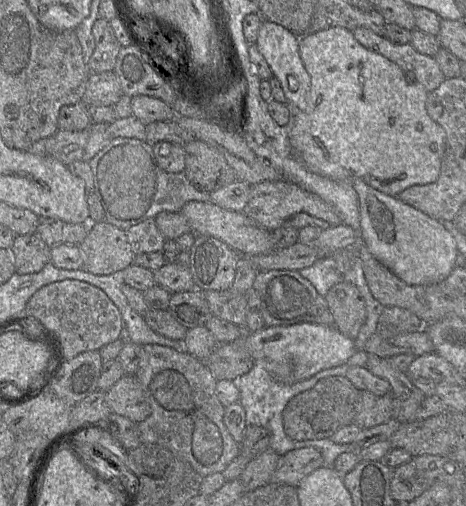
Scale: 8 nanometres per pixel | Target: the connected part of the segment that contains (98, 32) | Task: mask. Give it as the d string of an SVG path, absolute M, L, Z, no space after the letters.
M98 18L92 28L95 49L87 63L89 73L113 71L122 46L117 40L110 22Z

